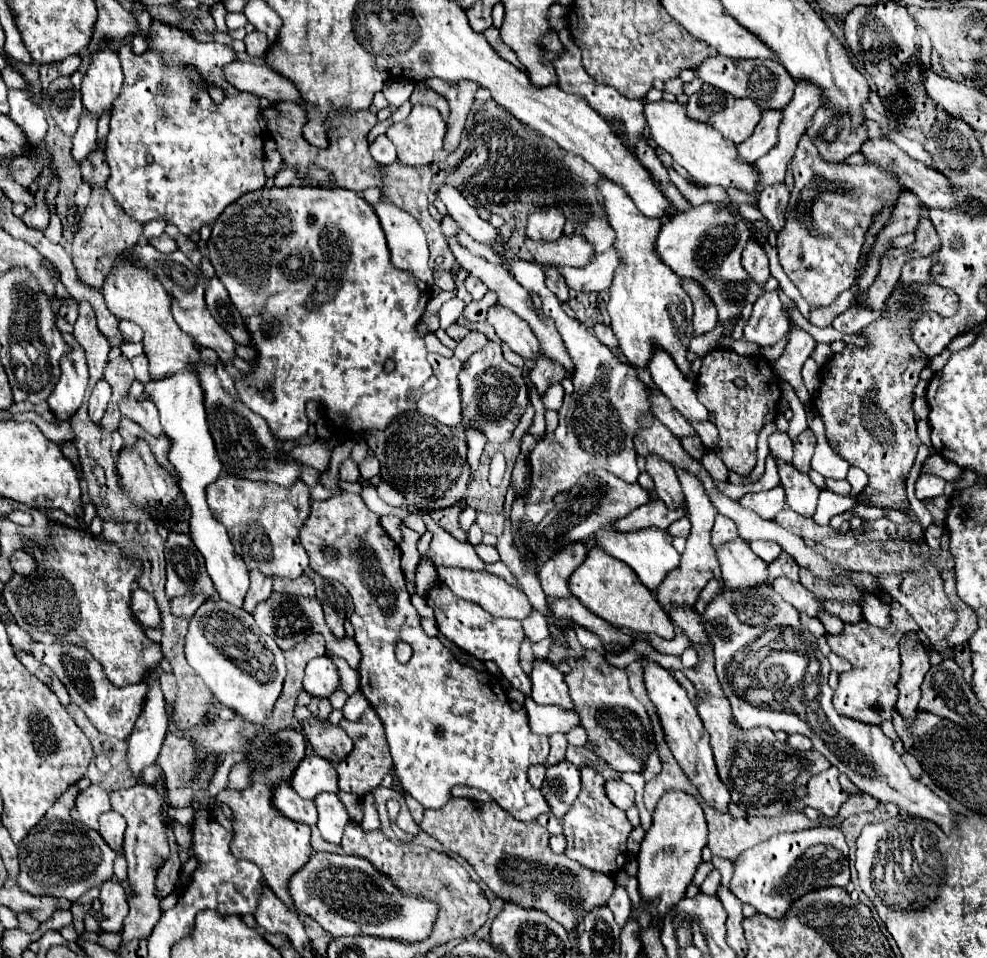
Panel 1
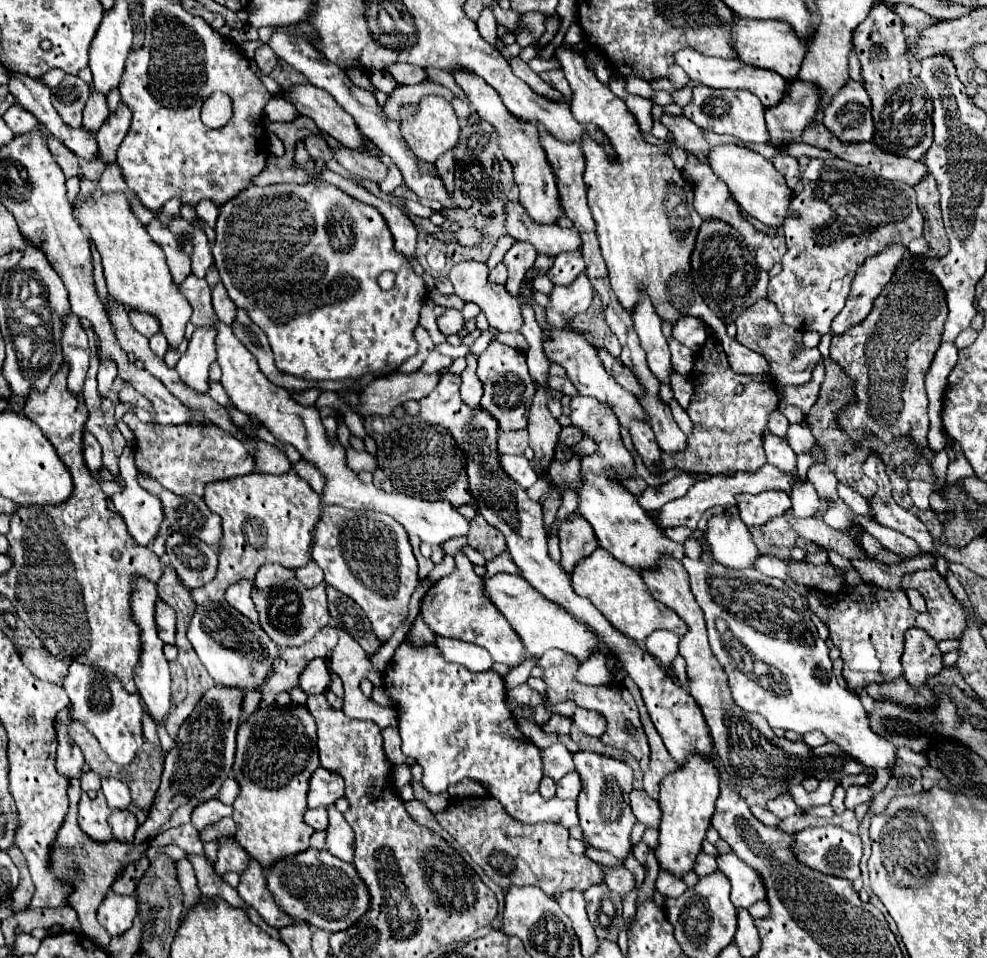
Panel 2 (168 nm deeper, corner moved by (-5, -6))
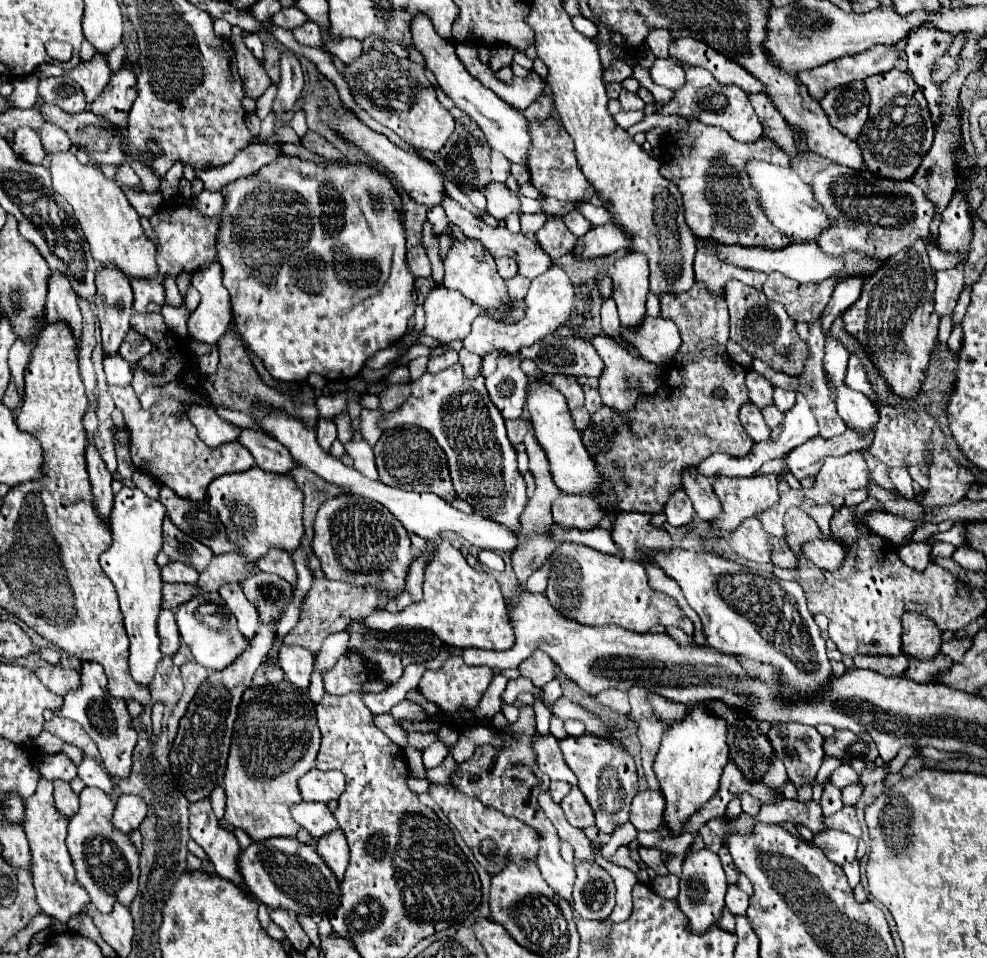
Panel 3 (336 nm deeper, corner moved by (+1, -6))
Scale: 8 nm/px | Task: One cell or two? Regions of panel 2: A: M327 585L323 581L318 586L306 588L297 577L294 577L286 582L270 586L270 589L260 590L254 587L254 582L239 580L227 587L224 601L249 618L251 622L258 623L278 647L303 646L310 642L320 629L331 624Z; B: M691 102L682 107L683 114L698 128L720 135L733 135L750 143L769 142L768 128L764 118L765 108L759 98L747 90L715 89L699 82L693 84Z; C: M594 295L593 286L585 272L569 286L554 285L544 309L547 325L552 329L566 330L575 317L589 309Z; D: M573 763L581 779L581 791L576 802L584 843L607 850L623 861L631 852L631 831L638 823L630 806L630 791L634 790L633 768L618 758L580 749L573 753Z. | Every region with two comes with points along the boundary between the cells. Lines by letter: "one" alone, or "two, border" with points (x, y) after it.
A: two, border (254, 587), (250, 597), (257, 612), (258, 622)
B: one
C: one
D: one

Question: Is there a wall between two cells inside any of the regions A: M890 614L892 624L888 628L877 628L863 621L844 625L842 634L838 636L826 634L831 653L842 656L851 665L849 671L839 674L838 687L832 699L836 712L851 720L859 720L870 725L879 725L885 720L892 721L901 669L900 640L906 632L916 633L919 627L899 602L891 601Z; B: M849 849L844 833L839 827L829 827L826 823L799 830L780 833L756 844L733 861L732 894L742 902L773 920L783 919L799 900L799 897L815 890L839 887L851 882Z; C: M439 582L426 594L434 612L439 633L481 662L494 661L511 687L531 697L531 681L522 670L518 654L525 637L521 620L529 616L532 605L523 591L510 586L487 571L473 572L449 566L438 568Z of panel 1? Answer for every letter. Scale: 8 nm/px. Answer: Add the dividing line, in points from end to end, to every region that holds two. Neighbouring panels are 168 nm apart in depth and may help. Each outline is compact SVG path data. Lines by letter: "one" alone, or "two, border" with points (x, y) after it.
A: one
B: one
C: two, border (439, 582), (443, 582), (458, 597), (479, 603), (491, 614), (511, 617), (520, 621)

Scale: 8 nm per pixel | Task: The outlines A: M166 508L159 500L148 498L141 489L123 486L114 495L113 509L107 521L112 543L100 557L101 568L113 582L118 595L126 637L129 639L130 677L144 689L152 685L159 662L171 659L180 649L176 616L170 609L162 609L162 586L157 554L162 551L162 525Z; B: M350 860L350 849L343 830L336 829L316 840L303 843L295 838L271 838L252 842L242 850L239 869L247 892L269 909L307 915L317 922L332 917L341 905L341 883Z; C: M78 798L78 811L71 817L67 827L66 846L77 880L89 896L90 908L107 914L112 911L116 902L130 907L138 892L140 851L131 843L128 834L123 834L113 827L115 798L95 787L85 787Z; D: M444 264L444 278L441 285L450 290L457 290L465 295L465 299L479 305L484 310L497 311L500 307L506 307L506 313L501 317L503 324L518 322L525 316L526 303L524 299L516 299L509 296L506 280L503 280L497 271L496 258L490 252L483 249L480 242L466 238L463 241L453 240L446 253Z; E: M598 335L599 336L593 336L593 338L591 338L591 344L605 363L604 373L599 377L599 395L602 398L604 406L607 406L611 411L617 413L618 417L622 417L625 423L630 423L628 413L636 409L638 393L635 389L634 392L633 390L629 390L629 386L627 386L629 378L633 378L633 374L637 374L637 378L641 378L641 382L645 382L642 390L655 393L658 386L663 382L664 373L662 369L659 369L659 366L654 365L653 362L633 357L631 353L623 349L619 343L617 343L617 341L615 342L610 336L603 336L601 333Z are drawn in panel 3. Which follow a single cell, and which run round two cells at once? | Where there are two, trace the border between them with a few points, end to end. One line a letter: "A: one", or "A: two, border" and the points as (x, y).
A: two, border (162, 609), (157, 614), (156, 630), (159, 648), (165, 658)
B: two, border (315, 843), (316, 852), (339, 881)
C: one
D: one
E: one

